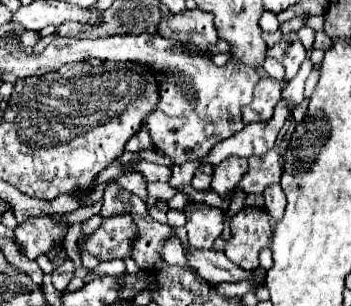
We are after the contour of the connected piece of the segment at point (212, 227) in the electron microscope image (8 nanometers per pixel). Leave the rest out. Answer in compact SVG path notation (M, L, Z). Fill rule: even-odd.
M189 202L185 206L185 216L187 216L185 228L189 244L195 248L213 248L213 242L221 236L225 226L223 210L207 204Z

